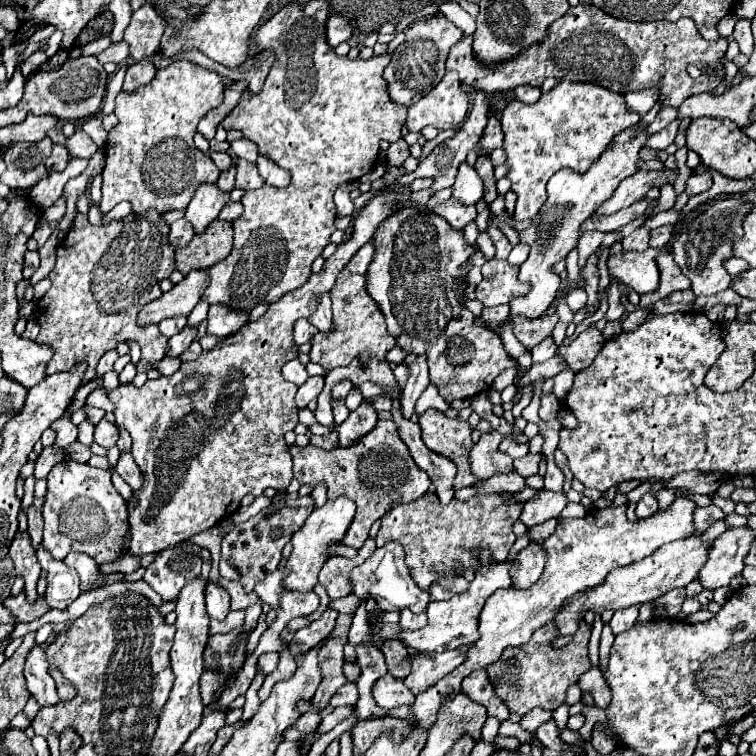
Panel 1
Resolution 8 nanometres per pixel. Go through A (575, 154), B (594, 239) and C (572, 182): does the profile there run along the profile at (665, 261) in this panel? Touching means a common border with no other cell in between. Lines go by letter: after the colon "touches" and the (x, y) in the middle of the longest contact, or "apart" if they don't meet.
A: apart
B: apart
C: apart

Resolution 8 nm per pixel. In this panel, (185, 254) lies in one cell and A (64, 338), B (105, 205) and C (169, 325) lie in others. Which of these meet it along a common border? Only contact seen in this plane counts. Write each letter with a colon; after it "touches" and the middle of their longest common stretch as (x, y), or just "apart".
A: touches (174, 259)
B: apart
C: apart

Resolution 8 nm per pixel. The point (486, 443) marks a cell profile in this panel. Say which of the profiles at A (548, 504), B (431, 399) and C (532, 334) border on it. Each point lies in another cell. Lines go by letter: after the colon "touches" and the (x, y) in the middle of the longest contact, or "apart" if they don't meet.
A: apart
B: apart
C: apart

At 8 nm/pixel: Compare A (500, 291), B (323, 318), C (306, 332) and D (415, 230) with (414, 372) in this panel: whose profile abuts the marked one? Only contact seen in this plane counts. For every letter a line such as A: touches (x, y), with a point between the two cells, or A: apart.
A: apart
B: apart
C: apart
D: touches (427, 364)

